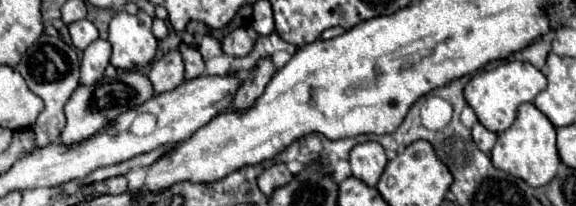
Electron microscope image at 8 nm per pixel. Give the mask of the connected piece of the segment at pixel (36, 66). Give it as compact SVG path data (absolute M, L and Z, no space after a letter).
M42 34L24 54L20 64L16 66L18 72L24 76L28 88L38 94L44 100L44 112L38 116L34 124L34 134L36 134L36 148L44 148L50 144L56 144L60 138L60 130L66 124L64 118L64 104L72 96L72 92L78 86L78 76L80 76L80 62L76 56L76 50L68 46L60 38L52 38Z

